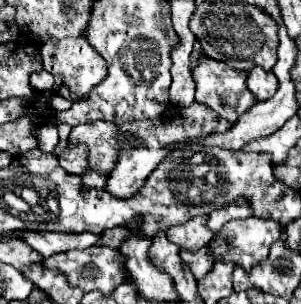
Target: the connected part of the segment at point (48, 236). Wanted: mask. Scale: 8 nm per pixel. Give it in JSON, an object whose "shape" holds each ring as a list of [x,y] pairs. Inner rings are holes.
{"shape":[[[18,230],[20,234],[24,234],[24,242],[28,246],[32,246],[38,254],[52,256],[56,252],[66,252],[66,250],[84,250],[96,244],[98,234],[92,232],[34,232],[34,230]]]}

